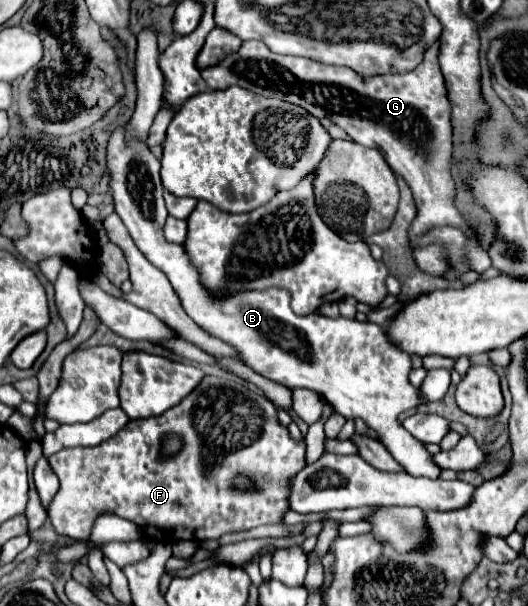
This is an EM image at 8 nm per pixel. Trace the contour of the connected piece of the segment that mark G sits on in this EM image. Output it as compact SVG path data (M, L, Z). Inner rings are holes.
M247 40L235 54L227 56L217 66L205 68L201 76L211 90L227 90L229 86L237 84L259 96L287 100L307 108L307 112L319 120L321 114L325 114L357 144L365 148L377 148L393 172L401 174L413 190L417 216L407 230L409 240L427 234L431 228L459 228L465 234L465 262L469 270L483 272L491 266L489 254L479 246L469 224L455 206L457 188L449 172L451 114L443 74L437 64L437 52L439 44L433 44L425 52L423 62L407 74L367 78L345 66L327 66L311 58L275 54L263 42Z

